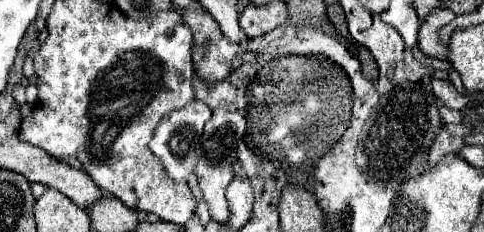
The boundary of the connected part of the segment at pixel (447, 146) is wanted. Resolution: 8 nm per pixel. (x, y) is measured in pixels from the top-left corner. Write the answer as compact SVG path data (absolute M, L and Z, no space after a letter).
M462 123L458 125L444 125L442 131L438 133L438 137L434 139L434 145L430 149L430 165L436 165L446 153L458 153L460 147L464 145L464 141L460 141L464 137L462 133Z

